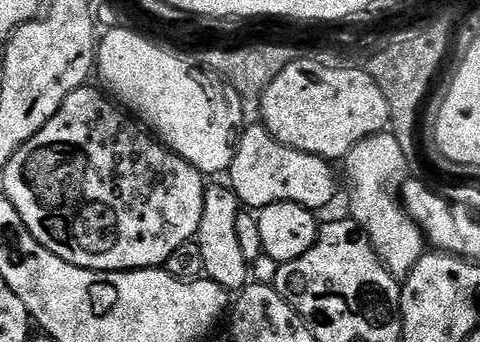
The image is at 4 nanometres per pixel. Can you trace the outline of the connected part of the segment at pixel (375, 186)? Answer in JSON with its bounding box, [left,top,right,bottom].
[345,133,425,277]

